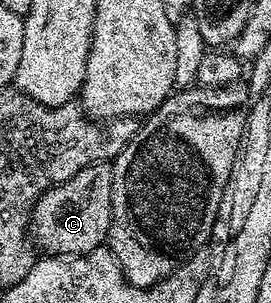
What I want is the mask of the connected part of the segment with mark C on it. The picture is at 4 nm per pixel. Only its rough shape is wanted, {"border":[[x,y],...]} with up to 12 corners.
{"border":[[92,162],[42,192],[29,236],[49,256],[102,246],[112,165]]}

